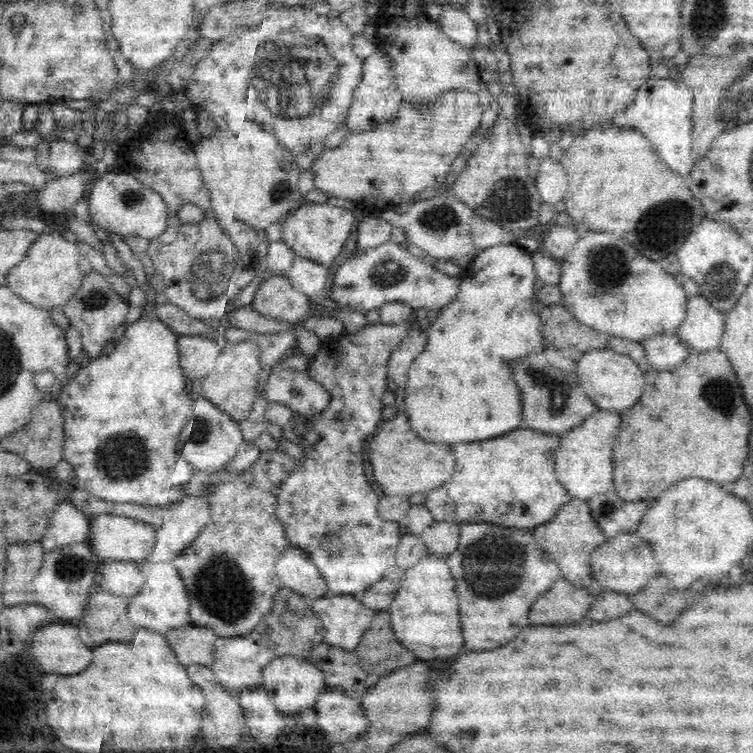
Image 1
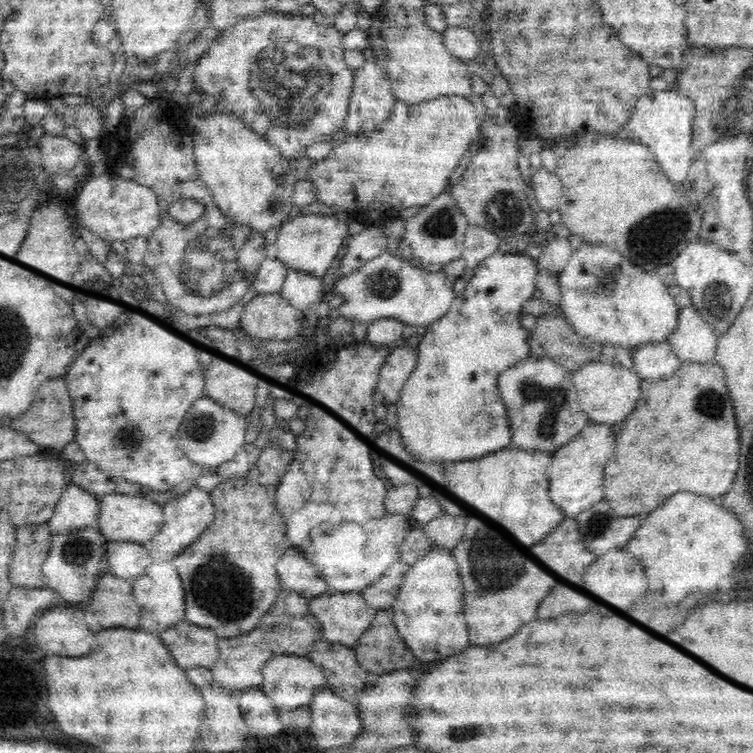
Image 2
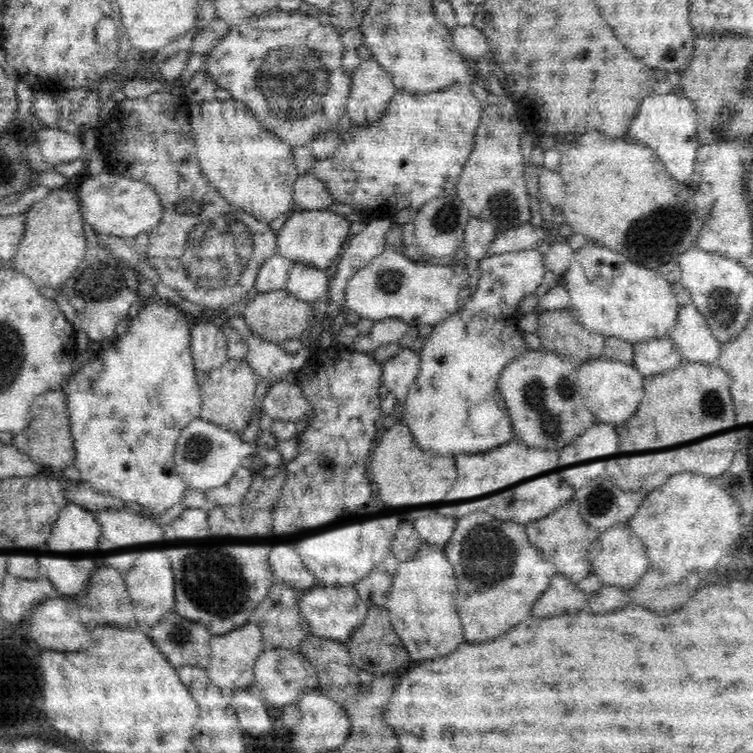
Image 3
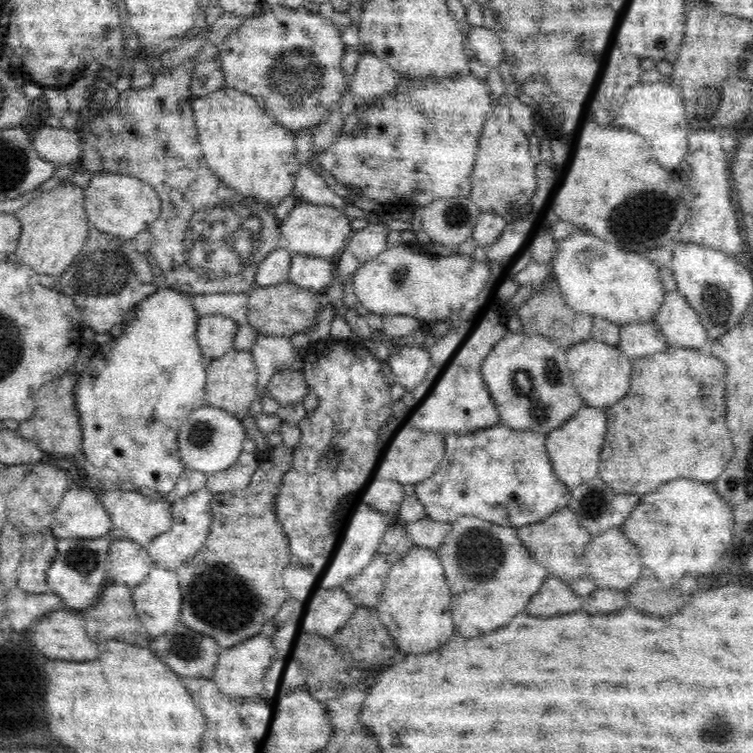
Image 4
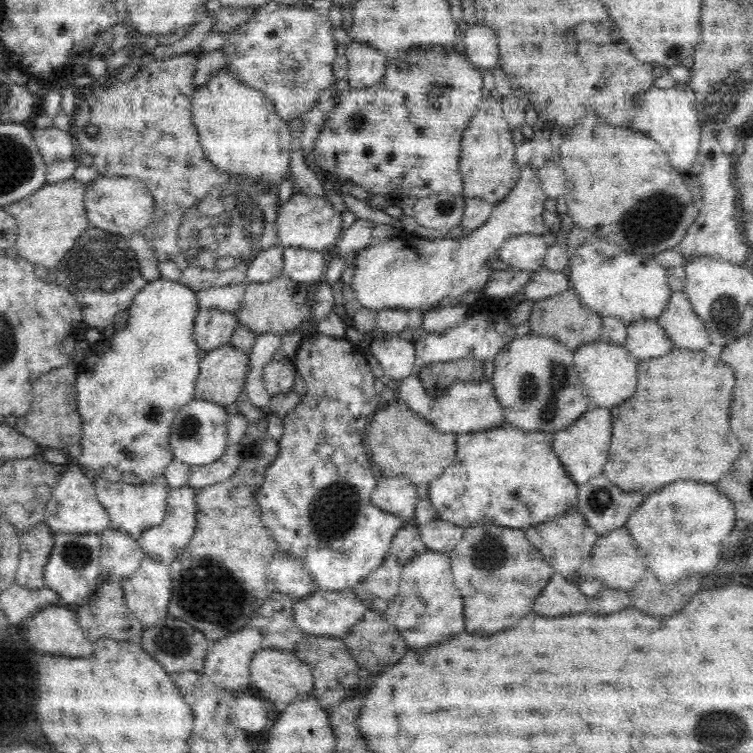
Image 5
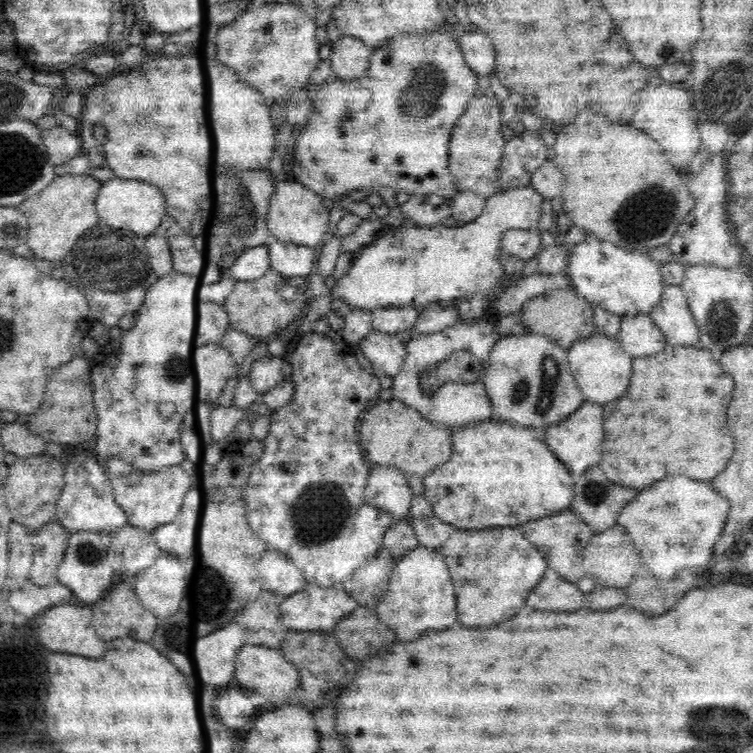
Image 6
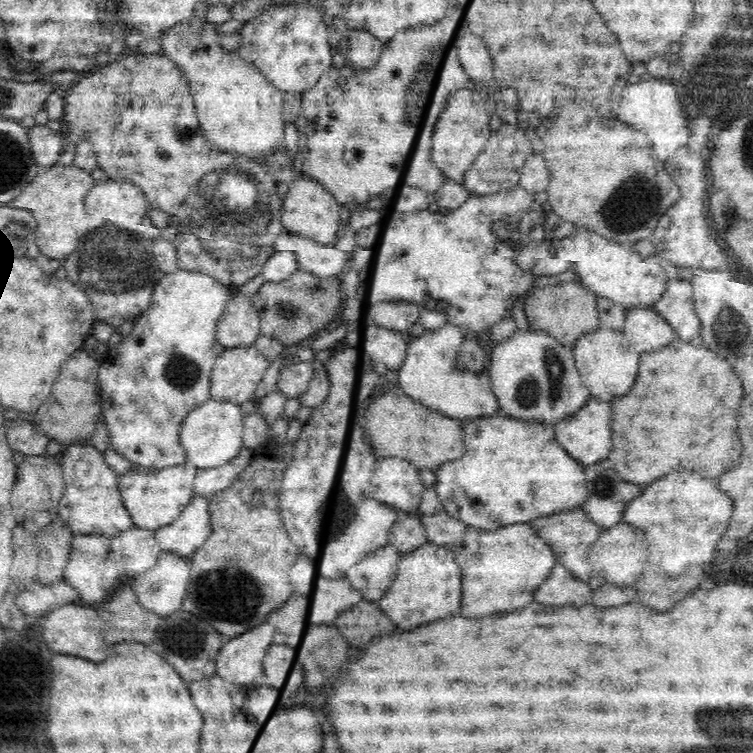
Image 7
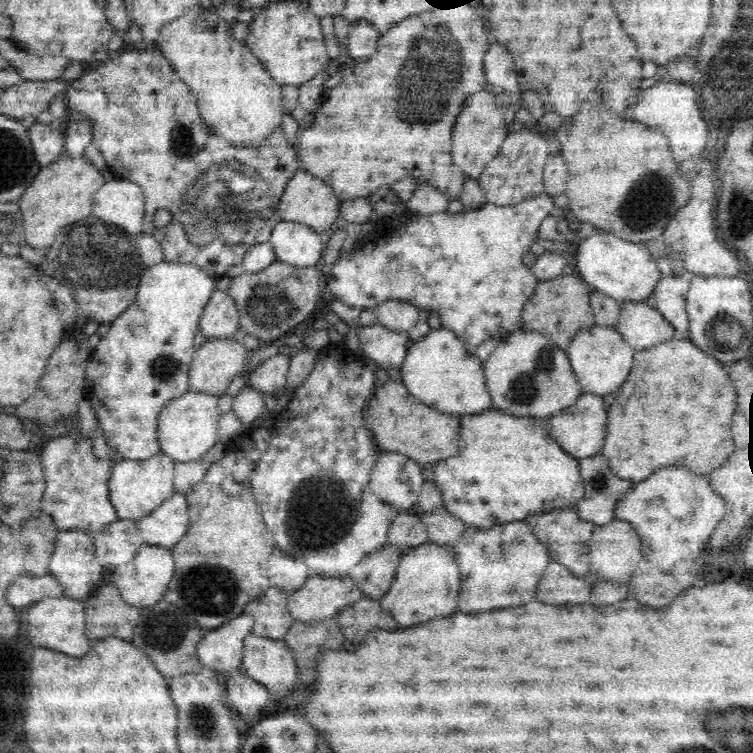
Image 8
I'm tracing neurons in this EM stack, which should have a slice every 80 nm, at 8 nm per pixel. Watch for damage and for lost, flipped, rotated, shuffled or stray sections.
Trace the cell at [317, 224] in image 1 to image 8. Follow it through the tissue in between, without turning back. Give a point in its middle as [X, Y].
[308, 201]

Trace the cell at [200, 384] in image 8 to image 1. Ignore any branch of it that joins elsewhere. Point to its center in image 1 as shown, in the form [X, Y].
[230, 380]

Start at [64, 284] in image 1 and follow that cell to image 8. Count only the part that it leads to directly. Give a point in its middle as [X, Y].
[64, 193]

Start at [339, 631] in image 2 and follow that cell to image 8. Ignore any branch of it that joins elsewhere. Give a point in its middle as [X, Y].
[322, 598]

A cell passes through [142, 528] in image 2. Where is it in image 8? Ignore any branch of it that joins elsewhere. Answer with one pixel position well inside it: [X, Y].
[136, 486]

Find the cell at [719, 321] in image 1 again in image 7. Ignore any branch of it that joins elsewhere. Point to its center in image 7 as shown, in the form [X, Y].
[677, 306]

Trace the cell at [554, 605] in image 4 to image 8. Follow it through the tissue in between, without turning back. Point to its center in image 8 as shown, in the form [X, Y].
[559, 587]

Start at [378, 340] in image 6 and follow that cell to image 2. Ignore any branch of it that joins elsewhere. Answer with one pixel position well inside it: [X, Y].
[399, 365]

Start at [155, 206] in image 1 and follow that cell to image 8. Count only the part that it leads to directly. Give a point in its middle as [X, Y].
[120, 202]

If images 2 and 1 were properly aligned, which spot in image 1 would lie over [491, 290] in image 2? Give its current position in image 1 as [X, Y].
[495, 277]

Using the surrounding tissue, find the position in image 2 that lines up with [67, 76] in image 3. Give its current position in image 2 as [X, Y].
[64, 81]

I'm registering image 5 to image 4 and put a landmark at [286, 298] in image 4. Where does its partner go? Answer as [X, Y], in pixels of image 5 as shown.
[281, 295]

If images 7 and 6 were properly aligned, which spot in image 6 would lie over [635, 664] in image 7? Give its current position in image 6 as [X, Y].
[627, 664]

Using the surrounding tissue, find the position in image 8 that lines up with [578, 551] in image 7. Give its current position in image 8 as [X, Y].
[574, 551]

